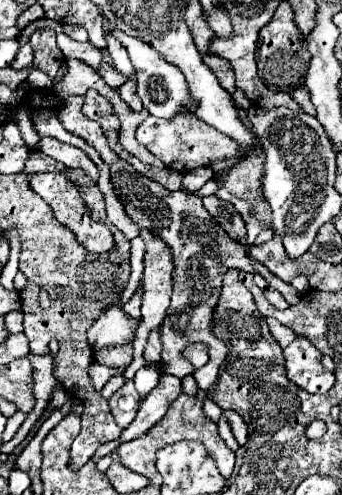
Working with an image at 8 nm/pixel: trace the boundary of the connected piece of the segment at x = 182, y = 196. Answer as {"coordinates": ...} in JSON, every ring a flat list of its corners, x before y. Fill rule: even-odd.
{"coordinates":[[69,96,61,110,59,110,59,120,65,126,65,130,81,136,87,144,91,144,103,158,105,164,111,168,111,184,115,188,115,194,123,202,129,218,137,222,141,228,149,228,155,236,161,240,169,242,171,252,173,252,173,296,171,296,171,306,167,310,167,316,161,324,161,366,165,374,185,378,193,374,191,362,181,358,181,350,193,342,203,342,203,340,213,340,213,310,219,302,221,294,221,282,227,270,237,268,237,270,251,270,251,260,247,256,247,250,231,240,225,230,217,224,217,220,207,214,207,210,201,204,201,196,195,196,185,190,171,192,163,188,161,184,141,176,131,164,121,160,109,146,107,138,101,130,101,126,93,120,89,120,83,112,83,96]]}

